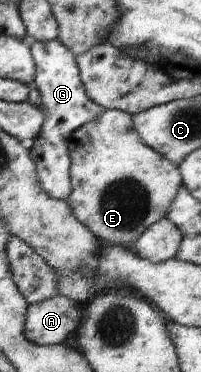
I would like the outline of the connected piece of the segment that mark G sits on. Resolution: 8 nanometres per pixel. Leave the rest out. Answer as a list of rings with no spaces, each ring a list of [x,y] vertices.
[[[57,39],[47,42],[32,41],[30,49],[36,66],[36,88],[41,97],[42,109],[47,115],[34,139],[30,155],[35,161],[41,188],[51,198],[66,201],[72,191],[69,137],[73,130],[99,118],[106,109],[86,95],[73,53]]]

